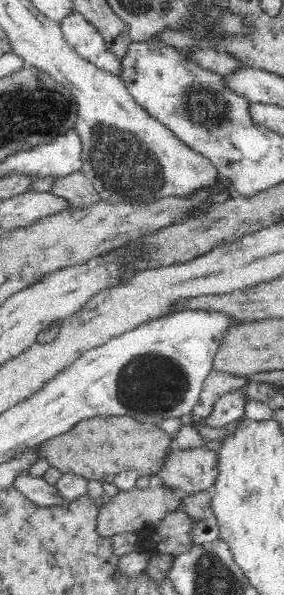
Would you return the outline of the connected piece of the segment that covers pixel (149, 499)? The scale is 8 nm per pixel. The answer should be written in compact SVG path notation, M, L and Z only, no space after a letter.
M154 483L144 490L134 486L128 491L122 491L107 504L98 506L96 514L96 526L94 526L94 533L100 541L111 539L114 535L119 533L139 533L144 526L158 522L166 510L179 510L181 500L174 499L173 493L166 491L166 488Z

